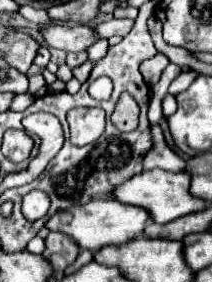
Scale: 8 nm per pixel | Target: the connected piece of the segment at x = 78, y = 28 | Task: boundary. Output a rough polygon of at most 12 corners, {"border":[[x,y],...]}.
{"border":[[47,25],[45,43],[87,51],[97,41],[89,25]]}

